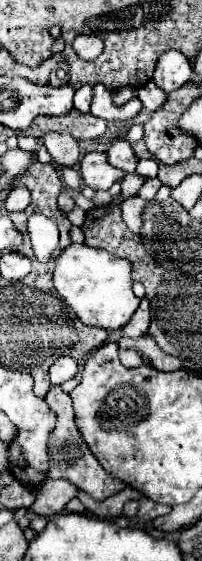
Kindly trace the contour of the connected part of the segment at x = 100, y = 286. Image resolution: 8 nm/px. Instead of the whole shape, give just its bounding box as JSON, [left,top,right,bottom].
[54,245,140,331]

